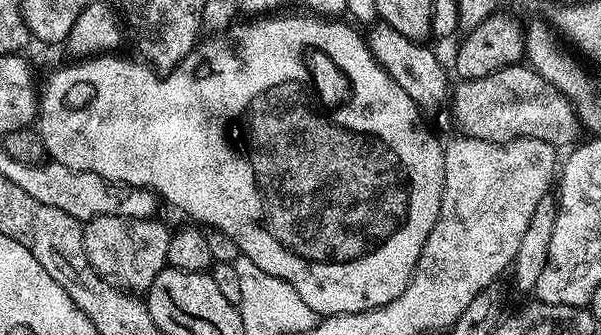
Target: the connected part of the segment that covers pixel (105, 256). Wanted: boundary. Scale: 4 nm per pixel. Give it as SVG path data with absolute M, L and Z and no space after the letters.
M95 217L84 224L85 252L89 264L96 269L102 279L113 284L114 287L125 293L145 293L159 273L167 266L167 247L169 245L170 228L160 223L160 218L151 219L124 219L123 217Z

